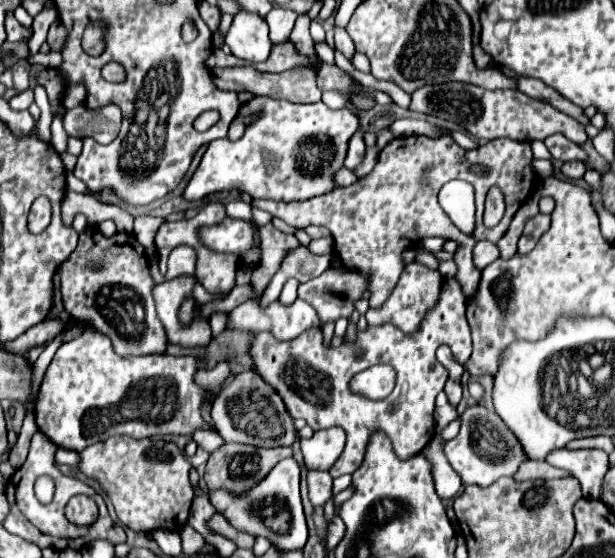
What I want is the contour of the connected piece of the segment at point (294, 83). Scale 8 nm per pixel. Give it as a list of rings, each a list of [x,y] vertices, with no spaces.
[[[252,65],[246,67],[218,67],[212,71],[212,81],[218,89],[224,91],[252,91],[254,95],[266,95],[272,99],[284,99],[290,103],[316,103],[320,101],[322,91],[316,87],[316,77],[314,71],[310,67],[302,67],[302,69],[292,69],[280,75],[268,75],[268,73],[260,73],[256,71]]]

